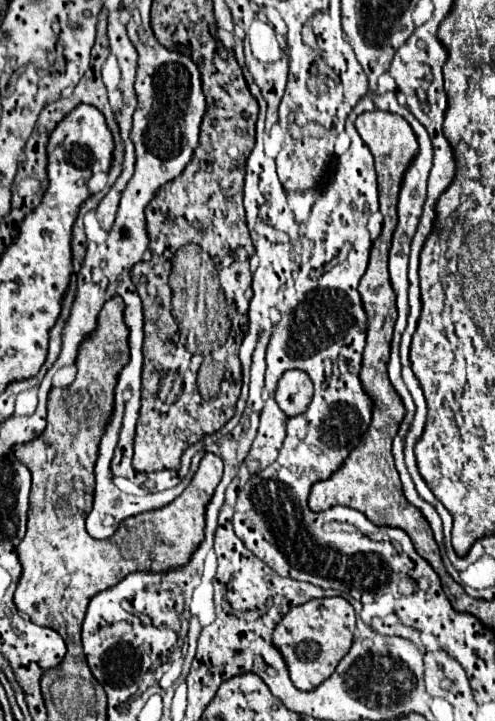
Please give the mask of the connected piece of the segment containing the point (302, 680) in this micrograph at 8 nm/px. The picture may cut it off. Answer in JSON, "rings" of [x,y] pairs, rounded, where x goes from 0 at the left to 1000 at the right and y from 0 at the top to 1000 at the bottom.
{"rings":[[[689,827],[636,829],[608,840],[596,840],[560,865],[552,877],[552,893],[576,913],[592,949],[604,957],[632,957],[677,932],[689,913],[705,904],[713,893],[713,877],[717,877],[717,846],[697,829]]]}

